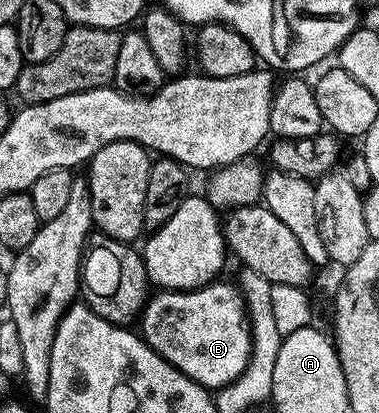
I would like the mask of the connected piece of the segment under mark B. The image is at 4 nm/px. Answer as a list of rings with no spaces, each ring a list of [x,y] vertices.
[[[213,281],[190,291],[157,290],[139,316],[139,334],[170,365],[186,373],[198,385],[219,389],[244,372],[252,352],[244,298],[232,282]]]

